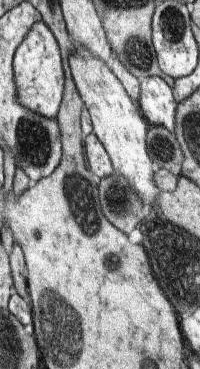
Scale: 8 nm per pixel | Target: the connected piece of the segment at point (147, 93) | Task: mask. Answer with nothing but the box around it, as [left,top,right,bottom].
[140,75,178,134]

